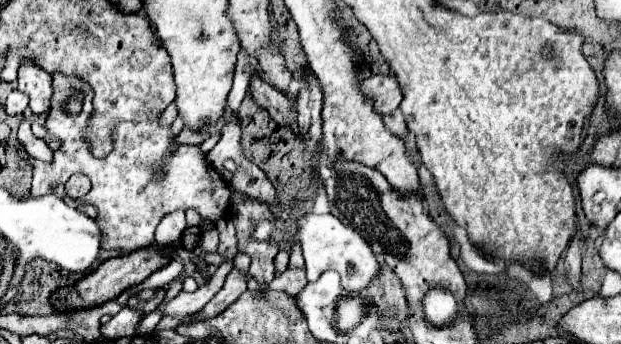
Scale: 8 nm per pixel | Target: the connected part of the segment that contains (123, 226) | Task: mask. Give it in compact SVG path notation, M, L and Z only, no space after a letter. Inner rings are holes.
M89 84L84 91L84 101L79 114L67 114L57 106L51 107L47 118L47 130L63 140L63 146L55 152L53 162L41 162L29 156L19 144L19 156L27 160L33 168L33 186L31 196L43 196L49 192L51 182L67 182L71 174L85 174L91 180L91 190L85 198L77 200L77 206L91 204L97 208L97 224L101 228L101 248L103 250L137 250L145 244L153 244L153 232L163 216L175 210L193 208L201 220L217 222L229 216L229 188L223 186L215 168L207 164L201 146L181 146L177 152L167 156L169 146L173 144L171 128L161 126L157 120L143 120L141 124L121 122L115 126L115 150L105 158L95 158L83 138L87 120L91 116L94 92ZM155 168L163 168L165 174L159 180L153 180Z

